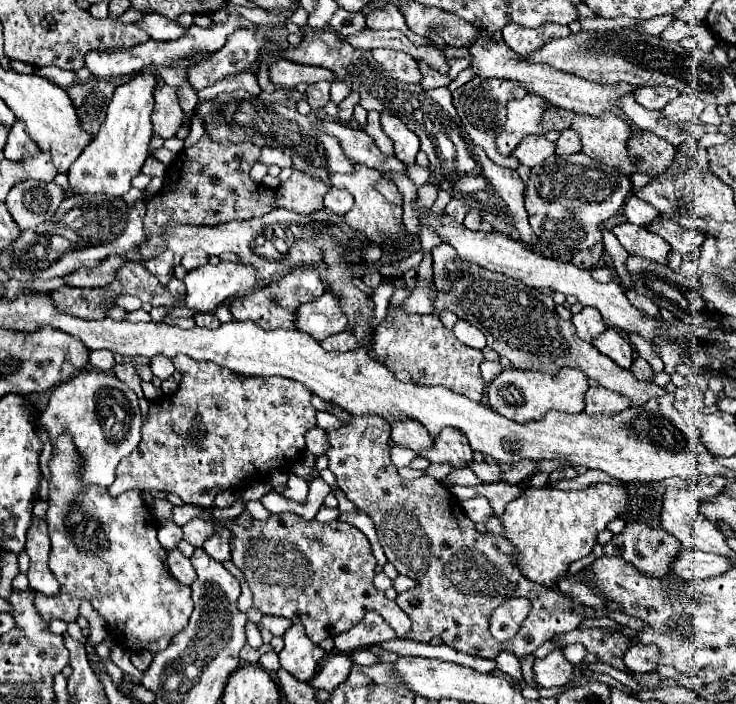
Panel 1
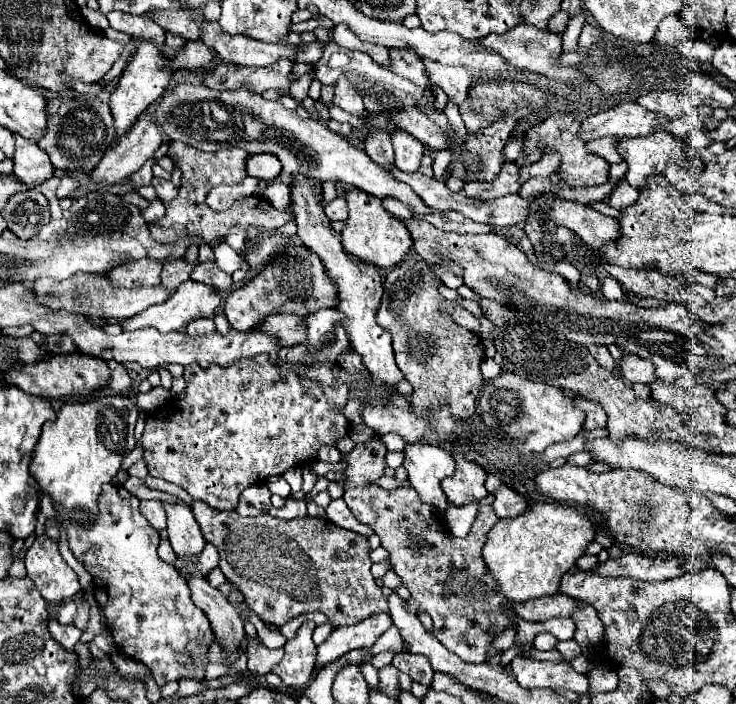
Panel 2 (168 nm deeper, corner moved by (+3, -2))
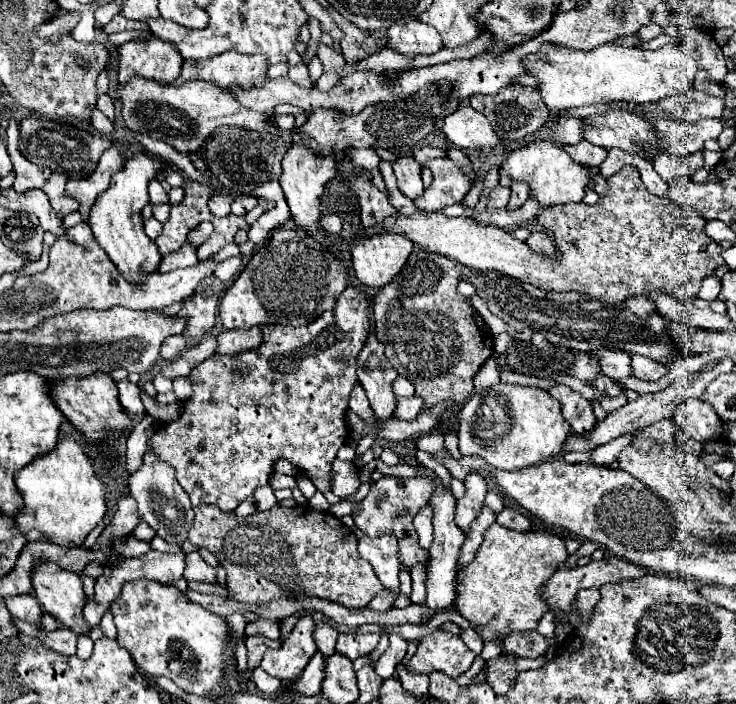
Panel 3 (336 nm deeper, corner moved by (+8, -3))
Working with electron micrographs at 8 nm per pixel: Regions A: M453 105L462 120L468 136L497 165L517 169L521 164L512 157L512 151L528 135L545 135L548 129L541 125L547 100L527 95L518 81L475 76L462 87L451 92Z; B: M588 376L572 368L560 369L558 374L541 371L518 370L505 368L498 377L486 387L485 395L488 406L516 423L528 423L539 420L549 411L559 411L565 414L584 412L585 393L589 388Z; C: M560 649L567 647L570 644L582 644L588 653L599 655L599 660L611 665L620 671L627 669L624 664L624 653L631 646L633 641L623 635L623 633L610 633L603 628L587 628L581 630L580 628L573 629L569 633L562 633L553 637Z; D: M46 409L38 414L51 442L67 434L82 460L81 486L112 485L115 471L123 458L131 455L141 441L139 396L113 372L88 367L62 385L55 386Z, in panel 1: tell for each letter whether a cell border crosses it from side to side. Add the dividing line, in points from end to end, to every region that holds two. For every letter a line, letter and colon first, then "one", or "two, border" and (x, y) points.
A: two, border (526, 95), (507, 102), (506, 120), (494, 139), (495, 147), (503, 155), (511, 154)
B: one
C: one
D: one

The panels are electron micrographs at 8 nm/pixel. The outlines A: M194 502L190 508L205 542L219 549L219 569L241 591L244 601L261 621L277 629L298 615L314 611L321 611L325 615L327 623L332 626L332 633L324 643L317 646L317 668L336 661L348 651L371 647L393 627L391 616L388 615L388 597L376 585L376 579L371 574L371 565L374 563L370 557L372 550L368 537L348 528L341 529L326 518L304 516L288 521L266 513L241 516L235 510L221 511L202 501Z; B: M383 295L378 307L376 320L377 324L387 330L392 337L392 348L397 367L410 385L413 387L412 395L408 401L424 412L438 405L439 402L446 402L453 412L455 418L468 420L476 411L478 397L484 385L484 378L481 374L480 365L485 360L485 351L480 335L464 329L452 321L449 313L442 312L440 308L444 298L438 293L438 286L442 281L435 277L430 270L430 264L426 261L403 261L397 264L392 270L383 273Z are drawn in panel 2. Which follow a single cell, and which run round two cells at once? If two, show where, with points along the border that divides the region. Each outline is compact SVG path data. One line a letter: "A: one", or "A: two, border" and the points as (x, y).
A: two, border (387, 613), (373, 613), (360, 622), (332, 628)
B: one

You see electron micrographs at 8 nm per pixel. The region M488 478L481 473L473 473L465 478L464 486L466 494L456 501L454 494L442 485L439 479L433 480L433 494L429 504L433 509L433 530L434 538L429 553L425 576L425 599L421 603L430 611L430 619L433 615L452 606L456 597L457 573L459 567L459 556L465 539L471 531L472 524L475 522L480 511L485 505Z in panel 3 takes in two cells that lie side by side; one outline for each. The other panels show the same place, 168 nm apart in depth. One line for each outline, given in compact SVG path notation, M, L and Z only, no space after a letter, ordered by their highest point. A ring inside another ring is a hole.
M473 473L465 478L464 486L466 494L457 500L455 506L455 523L464 535L471 531L472 524L475 522L480 511L485 505L488 478L481 473Z
M439 479L433 480L433 494L430 497L429 504L433 509L433 530L434 538L429 553L429 562L427 562L425 576L425 599L421 603L430 611L430 619L433 615L452 606L456 597L457 573L459 567L459 556L467 535L458 528L455 523L456 498L454 494L442 485Z

